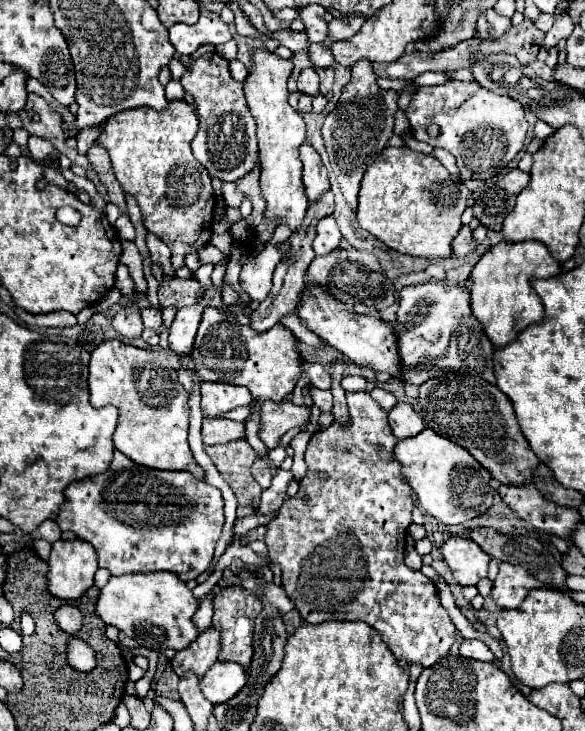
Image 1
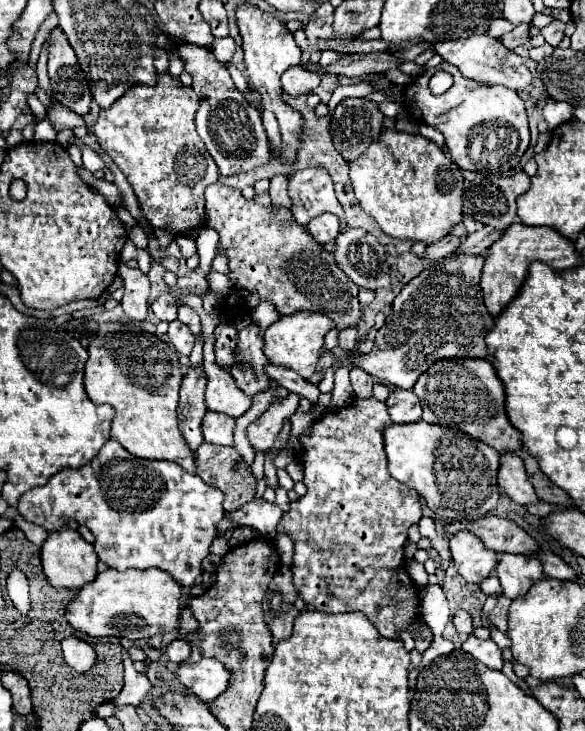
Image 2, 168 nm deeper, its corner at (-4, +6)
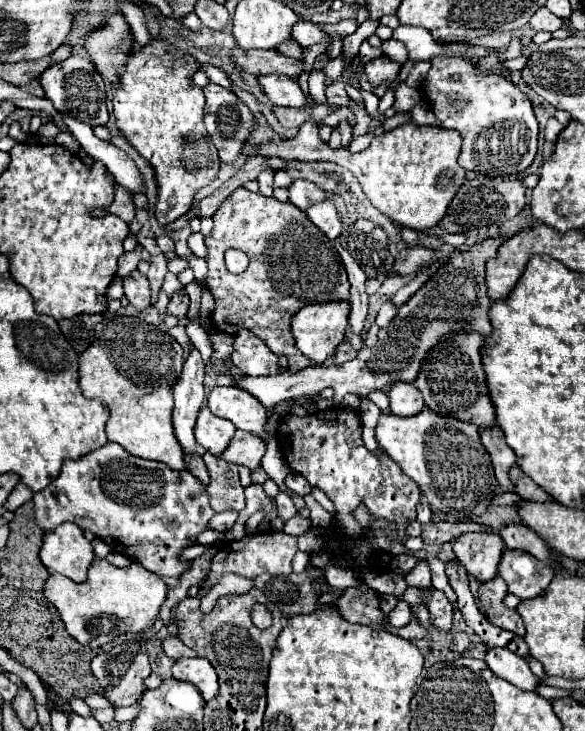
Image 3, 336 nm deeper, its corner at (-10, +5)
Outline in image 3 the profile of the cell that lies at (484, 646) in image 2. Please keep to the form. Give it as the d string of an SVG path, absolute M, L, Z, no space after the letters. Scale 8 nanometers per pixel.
M500 647L488 649L484 661L496 675L510 681L522 691L536 691L536 687L540 685L540 679L530 671L526 659L518 657L508 649L500 649Z

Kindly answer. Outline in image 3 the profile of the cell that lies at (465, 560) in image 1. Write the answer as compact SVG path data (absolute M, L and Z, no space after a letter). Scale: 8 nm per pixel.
M464 533L454 541L452 549L466 571L484 583L496 575L504 543L498 533Z

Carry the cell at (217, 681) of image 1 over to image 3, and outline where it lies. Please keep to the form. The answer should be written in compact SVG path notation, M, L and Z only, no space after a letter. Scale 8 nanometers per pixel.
M202 657L178 659L172 665L172 677L178 681L188 681L188 683L196 685L200 689L204 701L208 701L210 697L214 697L218 693L218 677L208 659L202 659Z

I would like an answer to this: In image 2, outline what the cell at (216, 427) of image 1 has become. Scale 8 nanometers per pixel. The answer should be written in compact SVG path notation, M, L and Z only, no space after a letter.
M206 412L202 420L202 434L206 442L232 446L234 444L234 424L236 420L226 414L218 412Z

